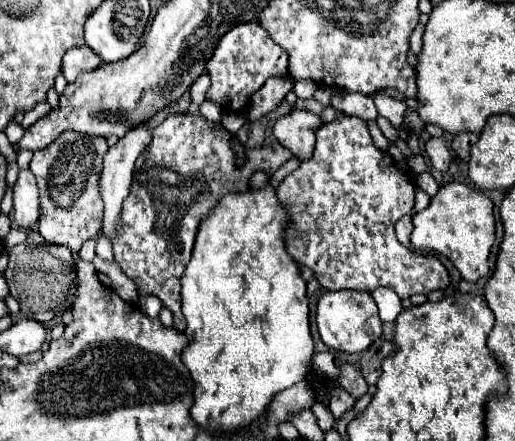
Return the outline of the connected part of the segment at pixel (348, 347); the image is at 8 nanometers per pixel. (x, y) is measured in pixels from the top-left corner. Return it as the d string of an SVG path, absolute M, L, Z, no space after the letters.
M342 289L342 291L322 293L318 299L316 321L318 321L318 333L324 345L328 345L334 351L344 351L344 353L358 353L358 351L368 349L370 343L374 343L382 333L378 307L368 291Z

